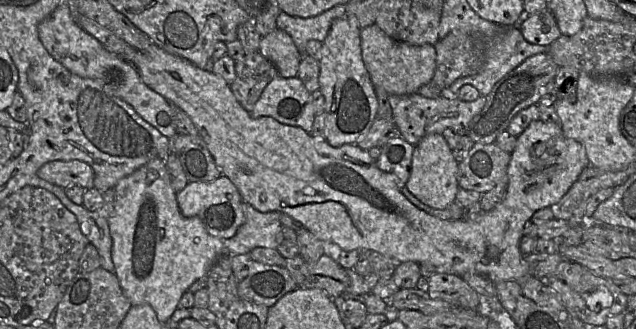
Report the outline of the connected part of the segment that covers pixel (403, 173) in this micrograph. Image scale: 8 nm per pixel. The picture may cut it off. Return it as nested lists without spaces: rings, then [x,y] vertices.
[[[401,135],[390,139],[380,147],[380,155],[376,159],[377,167],[398,177],[398,187],[405,187],[410,176],[412,155],[415,146],[407,142]]]

